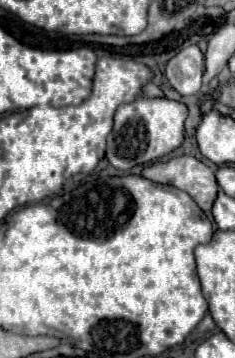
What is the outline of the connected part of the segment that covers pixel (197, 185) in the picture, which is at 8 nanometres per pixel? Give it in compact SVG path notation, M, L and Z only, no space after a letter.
M175 156L165 162L149 164L143 168L141 176L191 194L191 198L205 214L211 212L211 204L219 190L213 170L193 156Z

